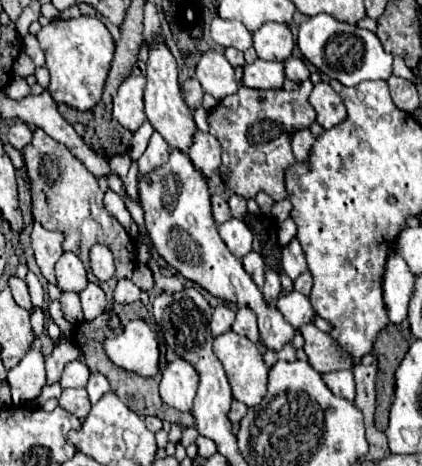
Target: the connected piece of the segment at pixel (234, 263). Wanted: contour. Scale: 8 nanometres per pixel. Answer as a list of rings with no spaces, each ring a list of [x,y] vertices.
[[[172,150],[170,160],[160,170],[138,178],[138,192],[146,218],[146,230],[150,234],[154,250],[184,278],[200,284],[210,294],[238,306],[250,306],[258,316],[260,338],[264,340],[266,348],[282,350],[282,346],[294,338],[296,330],[272,304],[264,302],[262,292],[242,268],[240,258],[236,258],[226,248],[212,218],[208,180],[192,164],[190,156],[182,150]]]

